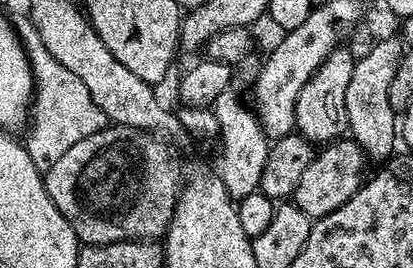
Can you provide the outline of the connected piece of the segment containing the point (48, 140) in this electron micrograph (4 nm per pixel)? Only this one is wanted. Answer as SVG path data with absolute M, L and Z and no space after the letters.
M22 17L16 23L16 30L26 49L26 57L30 60L30 72L34 75L32 114L28 119L24 146L28 157L32 157L32 165L45 173L52 165L56 165L56 161L60 161L60 157L64 157L64 153L68 153L68 149L72 149L72 145L76 145L76 141L84 141L84 137L101 131L107 126L108 120L100 105L92 101L92 93L88 93L84 81L80 81L76 73L64 69L64 65L52 57L30 18Z

